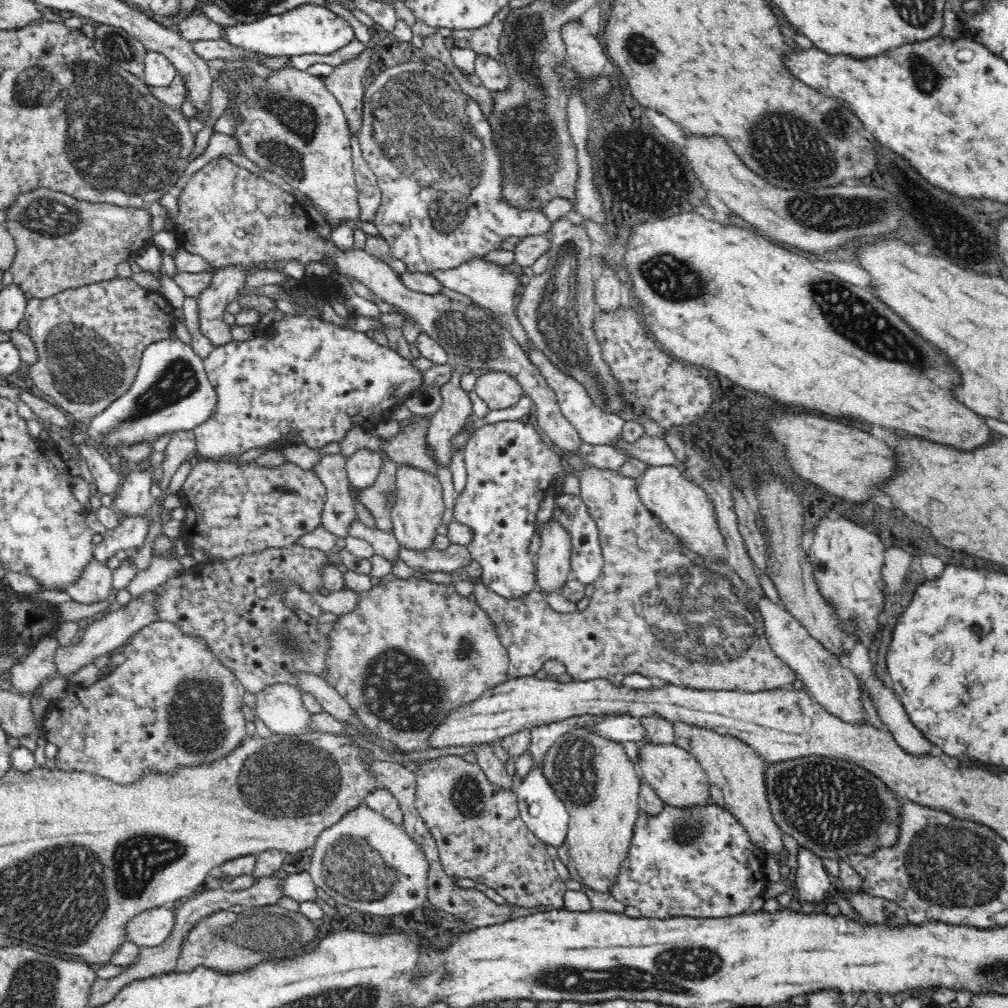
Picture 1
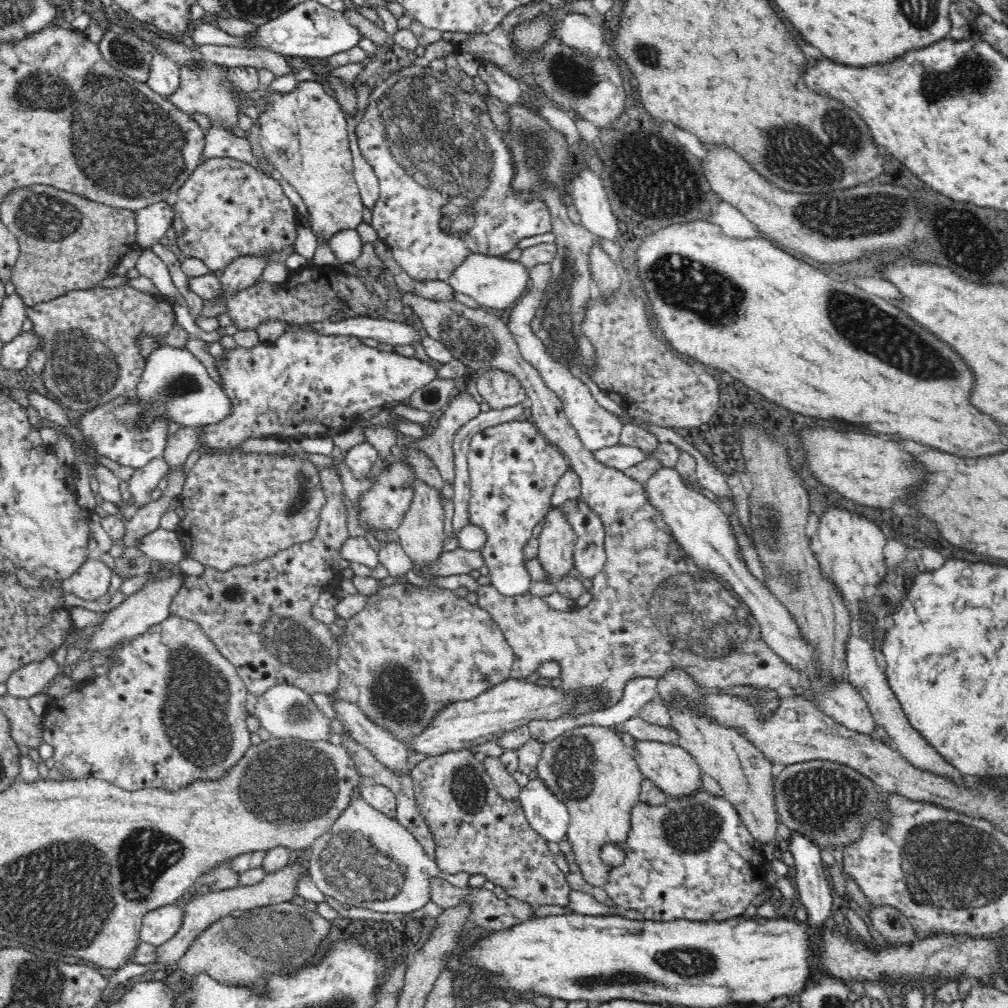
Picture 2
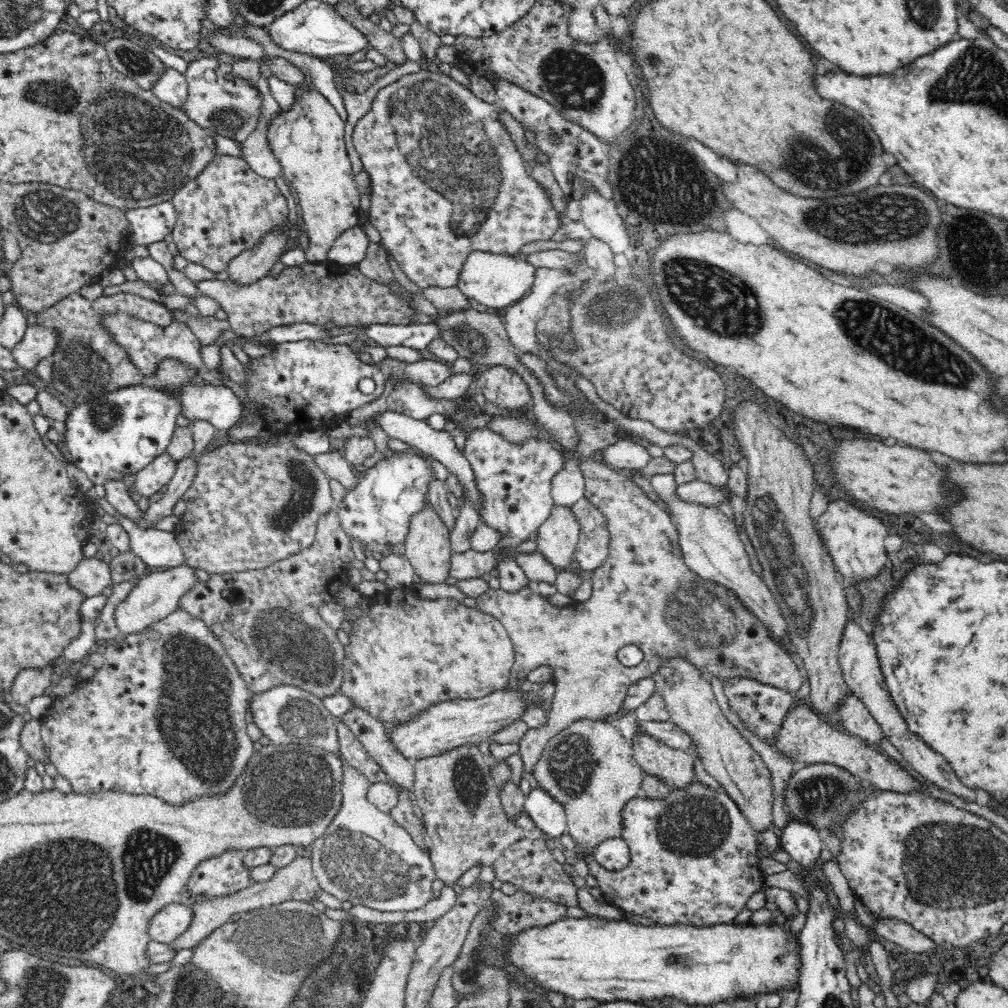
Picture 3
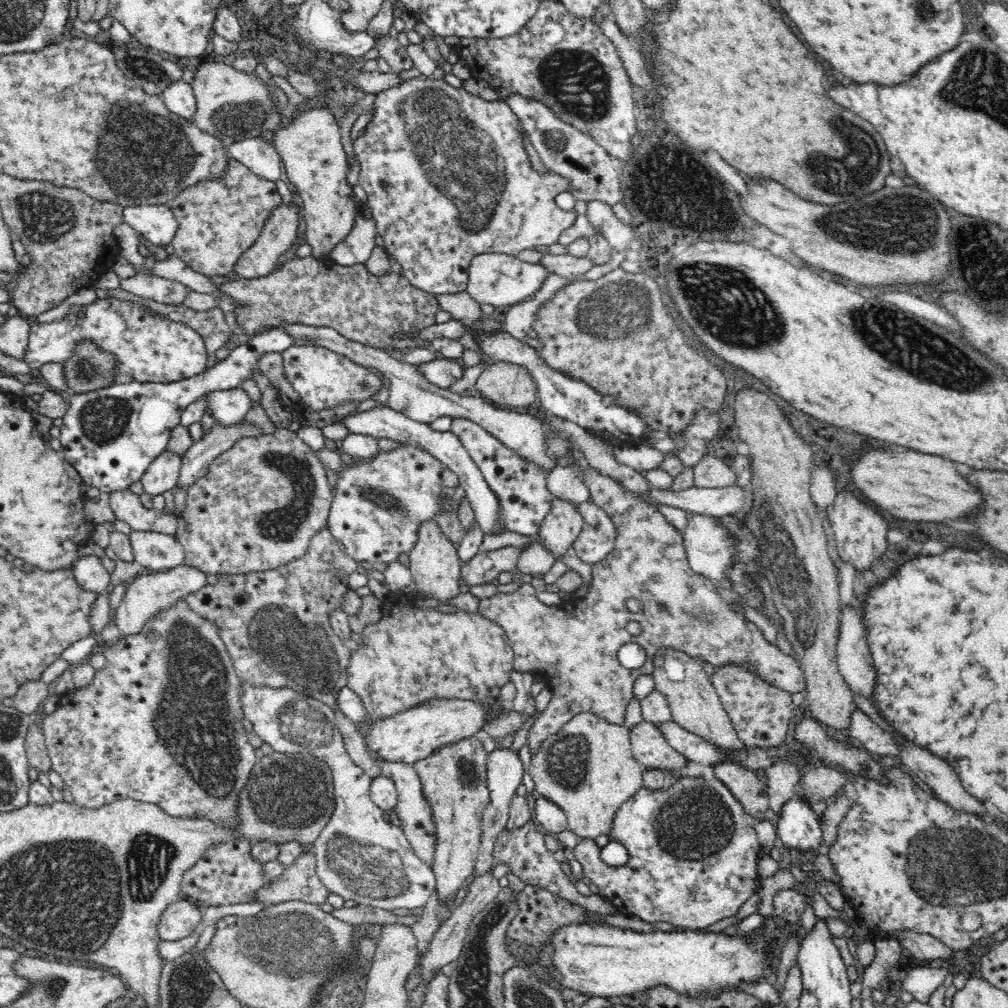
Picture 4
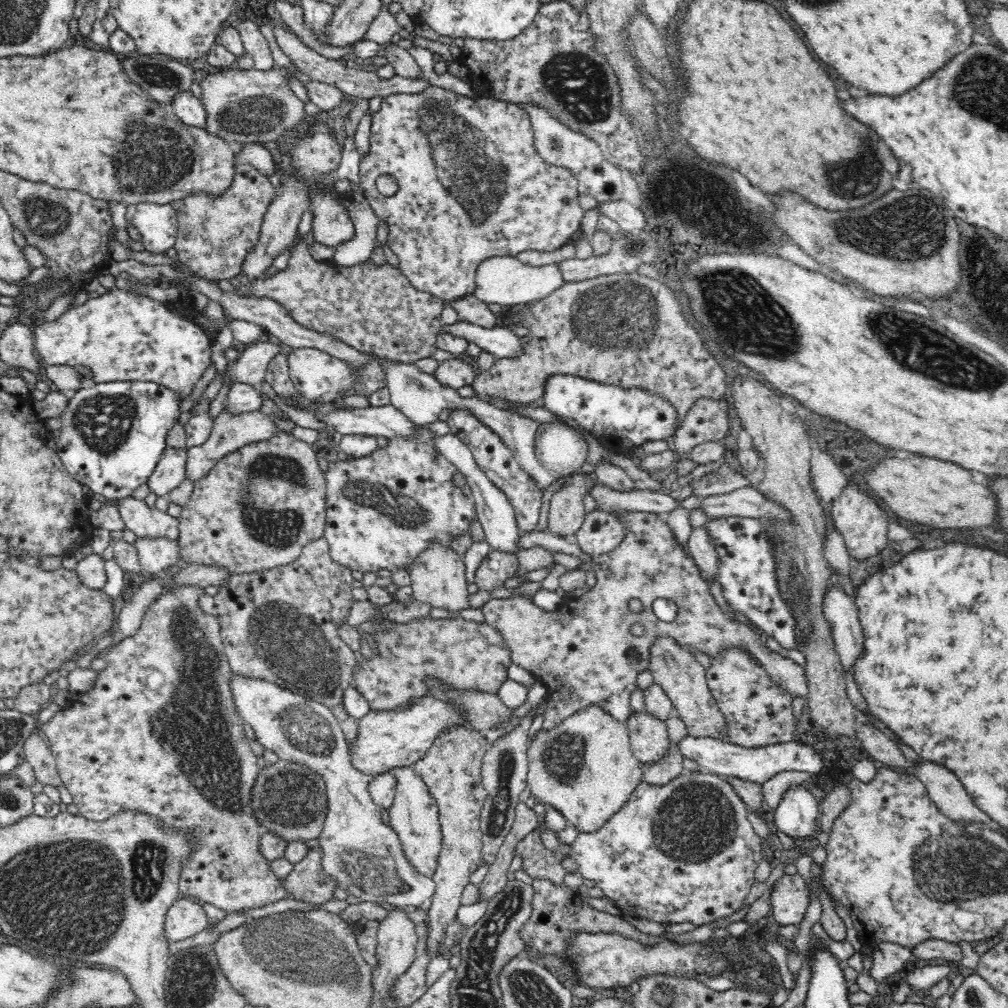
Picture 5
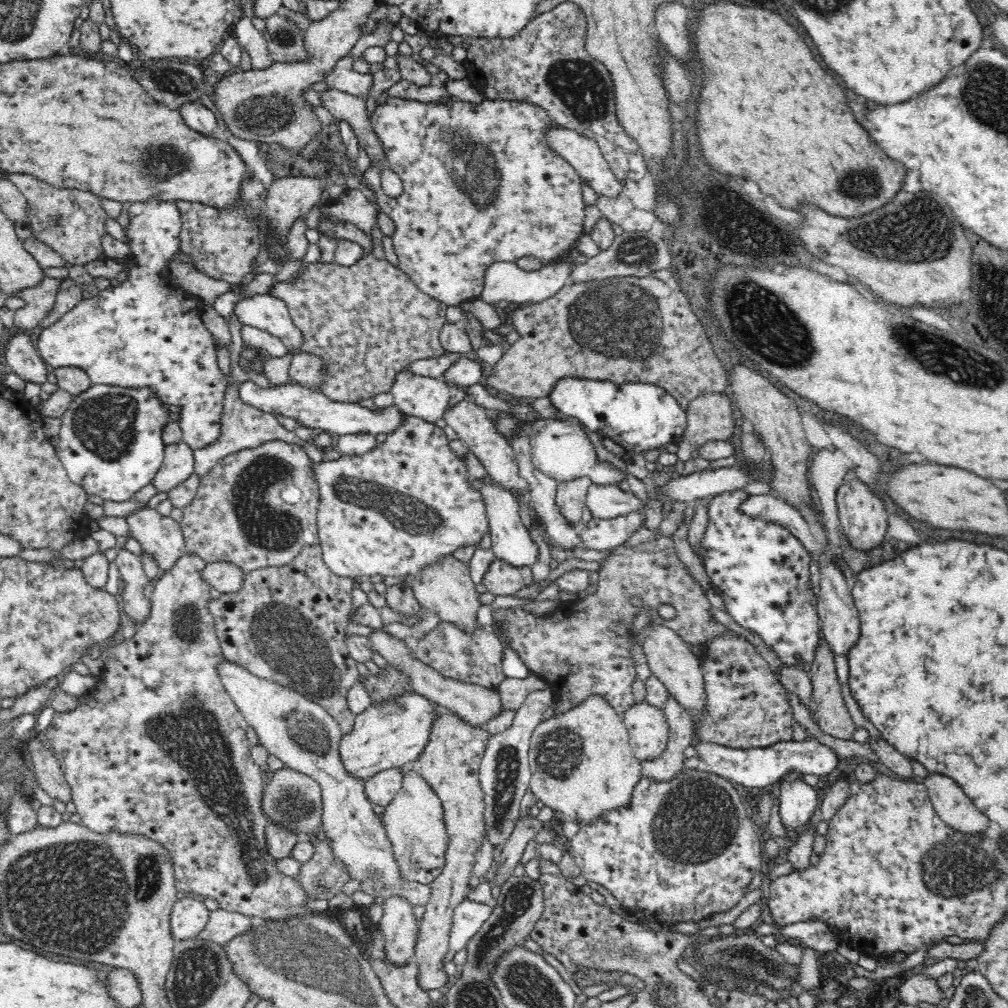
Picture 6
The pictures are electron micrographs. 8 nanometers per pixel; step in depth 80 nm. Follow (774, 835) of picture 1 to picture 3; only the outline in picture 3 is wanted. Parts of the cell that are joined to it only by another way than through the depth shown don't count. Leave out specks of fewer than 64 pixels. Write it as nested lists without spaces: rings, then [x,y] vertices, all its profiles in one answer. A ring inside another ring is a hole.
[[[676,657],[662,663],[653,679],[657,694],[666,702],[670,721],[690,735],[708,774],[734,799],[754,830],[760,832],[771,826],[773,794],[769,769],[760,754],[722,713],[707,674],[684,657]]]

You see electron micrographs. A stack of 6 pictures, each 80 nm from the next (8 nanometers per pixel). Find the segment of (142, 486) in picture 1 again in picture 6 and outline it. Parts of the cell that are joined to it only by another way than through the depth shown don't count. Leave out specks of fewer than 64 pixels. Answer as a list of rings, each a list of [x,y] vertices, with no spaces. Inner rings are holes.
[[[183,440],[165,445],[165,455],[162,466],[154,477],[153,484],[158,492],[168,492],[182,484],[191,474],[194,474],[194,450]]]

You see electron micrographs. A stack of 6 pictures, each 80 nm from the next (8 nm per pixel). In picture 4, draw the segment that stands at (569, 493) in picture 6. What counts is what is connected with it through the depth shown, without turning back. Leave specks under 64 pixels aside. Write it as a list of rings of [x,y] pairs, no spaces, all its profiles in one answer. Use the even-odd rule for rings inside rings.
[[[552,496],[550,510],[540,525],[539,537],[557,560],[562,554],[571,551],[583,524],[584,517],[579,511],[579,504]]]

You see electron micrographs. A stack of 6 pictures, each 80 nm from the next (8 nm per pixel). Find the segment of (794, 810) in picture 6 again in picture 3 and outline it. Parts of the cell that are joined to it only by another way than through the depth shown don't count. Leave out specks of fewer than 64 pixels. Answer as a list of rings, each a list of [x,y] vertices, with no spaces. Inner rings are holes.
[[[789,816],[778,833],[783,850],[806,868],[805,874],[812,876],[814,862],[820,861],[820,850],[824,847],[822,832],[805,820]]]

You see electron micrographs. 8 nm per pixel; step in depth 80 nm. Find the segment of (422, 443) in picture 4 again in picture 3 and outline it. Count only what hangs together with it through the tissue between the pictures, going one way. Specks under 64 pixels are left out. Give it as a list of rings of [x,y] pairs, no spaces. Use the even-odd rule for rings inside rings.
[[[388,408],[381,413],[377,413],[372,417],[366,418],[364,423],[360,426],[366,429],[366,427],[369,427],[370,421],[380,427],[380,429],[388,435],[388,438],[402,440],[406,444],[410,445],[410,448],[423,452],[429,456],[429,458],[438,460],[438,462],[444,464],[444,466],[449,469],[449,472],[456,476],[456,479],[460,481],[468,501],[472,503],[472,507],[476,509],[478,516],[481,516],[481,510],[485,505],[485,500],[483,499],[481,490],[477,487],[473,466],[465,457],[463,451],[456,446],[456,441],[454,440],[454,437],[450,435],[448,429],[434,430],[434,428],[431,428],[426,421],[400,414],[399,412],[392,411]]]

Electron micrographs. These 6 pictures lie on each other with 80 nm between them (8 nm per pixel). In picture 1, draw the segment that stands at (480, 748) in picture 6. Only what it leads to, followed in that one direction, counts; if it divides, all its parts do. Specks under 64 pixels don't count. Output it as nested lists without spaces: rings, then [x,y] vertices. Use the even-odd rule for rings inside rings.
[[[459,754],[440,755],[434,759],[421,761],[414,774],[417,783],[415,807],[436,841],[442,870],[448,876],[457,876],[460,879],[472,879],[477,880],[477,882],[484,882],[487,887],[494,888],[500,896],[504,896],[505,902],[509,902],[515,906],[522,906],[522,908],[525,906],[555,906],[557,909],[564,908],[564,893],[567,891],[564,880],[558,875],[556,869],[554,869],[552,855],[550,855],[546,849],[547,844],[544,844],[539,838],[536,838],[534,833],[527,828],[525,822],[521,819],[521,815],[519,814],[518,795],[515,794],[514,790],[502,791],[502,787],[495,787],[494,784],[490,783],[490,780],[488,780],[478,763],[466,761],[462,755]]]

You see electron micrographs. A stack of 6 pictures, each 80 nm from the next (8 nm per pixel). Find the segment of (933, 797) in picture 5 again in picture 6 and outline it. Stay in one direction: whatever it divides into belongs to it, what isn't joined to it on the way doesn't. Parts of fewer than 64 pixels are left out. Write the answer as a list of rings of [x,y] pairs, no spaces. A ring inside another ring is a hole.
[[[930,773],[929,777],[921,782],[927,786],[930,800],[937,815],[948,827],[958,831],[958,833],[964,833],[964,835],[984,835],[989,825],[989,818],[983,811],[976,808],[972,799],[966,796],[960,785],[954,783],[952,779],[936,773]]]

